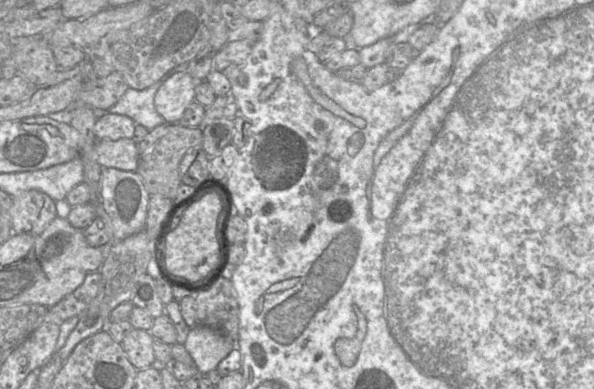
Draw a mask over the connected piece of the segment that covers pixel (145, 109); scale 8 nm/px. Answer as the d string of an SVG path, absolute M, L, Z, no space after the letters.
M181 64L169 70L163 77L152 86L144 90L136 90L128 87L116 104L108 109L92 109L96 118L106 114L120 114L130 117L135 124L144 126L151 130L165 123L164 119L157 113L154 106L154 96L160 86L173 74L187 70L187 64Z

